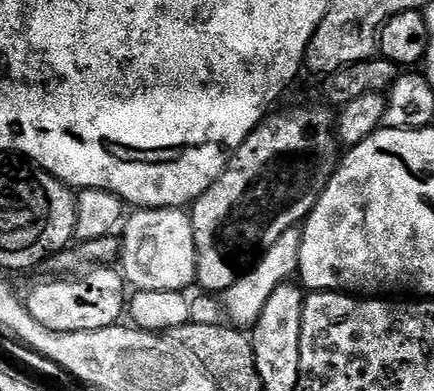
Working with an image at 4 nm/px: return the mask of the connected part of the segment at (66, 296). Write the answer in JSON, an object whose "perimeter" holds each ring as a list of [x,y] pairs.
{"perimeter":[[[93,266],[75,278],[52,278],[40,284],[26,296],[28,313],[34,322],[42,322],[55,332],[81,332],[114,328],[121,323],[120,315],[126,312],[126,281],[112,266]]]}

